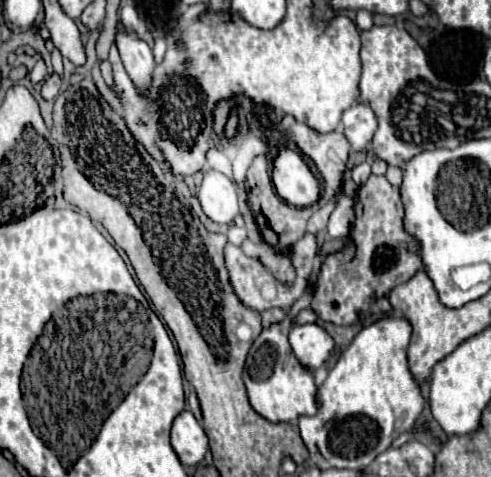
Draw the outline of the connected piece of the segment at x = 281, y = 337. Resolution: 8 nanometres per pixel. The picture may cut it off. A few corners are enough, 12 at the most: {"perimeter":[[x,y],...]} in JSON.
{"perimeter":[[262,329],[244,365],[250,405],[272,423],[314,415],[314,373]]}

